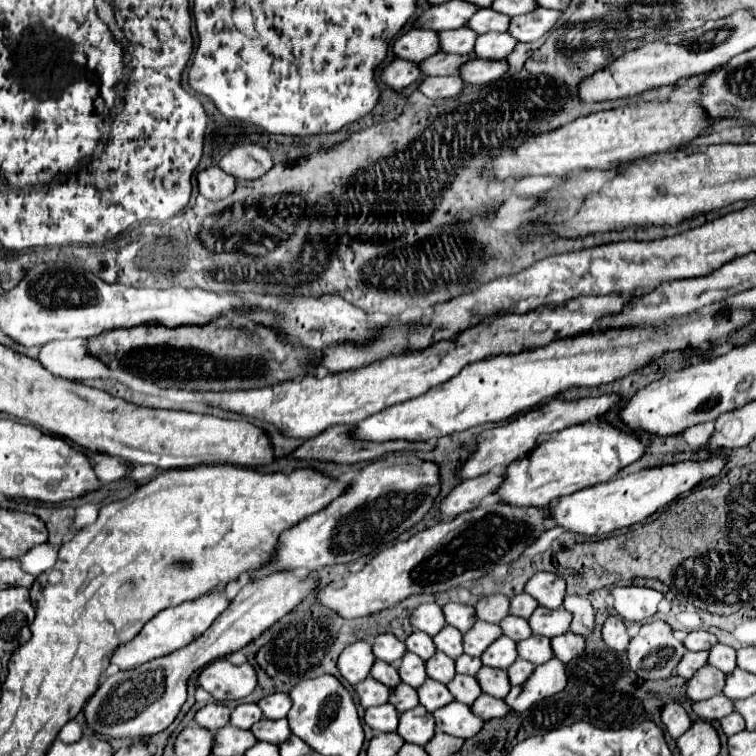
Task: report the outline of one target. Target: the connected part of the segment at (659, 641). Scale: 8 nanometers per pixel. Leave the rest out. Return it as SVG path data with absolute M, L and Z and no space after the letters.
M666 621L644 623L628 645L630 667L642 679L670 677L684 653L684 643L674 637L674 629Z

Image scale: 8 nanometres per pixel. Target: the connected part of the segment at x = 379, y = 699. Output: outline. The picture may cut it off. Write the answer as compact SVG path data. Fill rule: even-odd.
M368 677L356 685L356 693L358 693L358 701L362 707L374 707L374 705L388 703L390 689L384 683L378 683L376 679Z

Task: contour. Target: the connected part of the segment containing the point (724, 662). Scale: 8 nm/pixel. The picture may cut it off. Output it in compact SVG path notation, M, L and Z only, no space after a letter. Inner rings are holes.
M718 643L716 647L710 649L708 663L714 665L714 667L718 667L724 673L732 673L736 669L736 649Z

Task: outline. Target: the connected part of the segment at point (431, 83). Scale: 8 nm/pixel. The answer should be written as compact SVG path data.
M448 75L448 77L424 77L420 91L426 97L432 99L446 99L446 97L458 97L462 95L466 83L460 75Z

